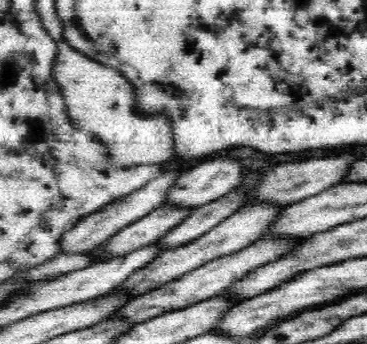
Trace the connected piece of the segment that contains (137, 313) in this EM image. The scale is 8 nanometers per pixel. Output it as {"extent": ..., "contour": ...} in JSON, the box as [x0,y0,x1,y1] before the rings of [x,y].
{"extent":[106,235,307,324],"contour":[[[279,235],[263,237],[239,252],[216,258],[203,266],[199,266],[195,270],[191,270],[191,272],[184,274],[181,278],[169,281],[152,291],[145,292],[145,294],[133,298],[123,308],[119,308],[117,312],[113,312],[106,320],[113,317],[121,317],[123,321],[131,321],[137,324],[171,311],[184,309],[208,298],[217,297],[226,288],[229,288],[231,284],[235,284],[237,280],[243,280],[249,272],[257,270],[263,264],[275,262],[277,258],[281,258],[283,254],[287,254],[289,250],[305,244],[305,240],[307,240],[307,237],[279,237]]]}

